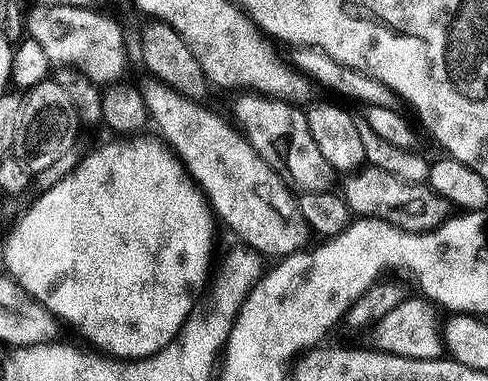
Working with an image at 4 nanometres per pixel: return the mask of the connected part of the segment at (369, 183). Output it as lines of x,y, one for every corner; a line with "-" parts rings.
361,166
346,171
343,177
345,181
339,185
339,191
354,217
382,220
409,232
426,232
437,228
450,215
451,206
425,184
403,182
403,178
395,178
395,174
387,174
387,170

